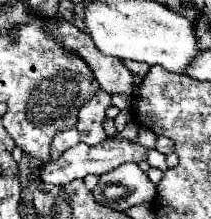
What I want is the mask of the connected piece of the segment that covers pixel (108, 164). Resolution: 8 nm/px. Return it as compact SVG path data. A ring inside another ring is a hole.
M115 142L113 144L113 154L105 148L89 148L85 144L77 144L69 150L65 150L61 154L59 160L49 162L49 166L45 164L41 170L41 180L47 184L55 184L55 186L65 186L71 180L77 178L85 178L87 174L105 174L113 168L117 168L117 164L125 164L125 162L143 162L145 160L145 148L141 144L131 142L131 152L127 152L127 156L123 156L123 142L117 142L115 150ZM113 156L113 158L111 158Z

